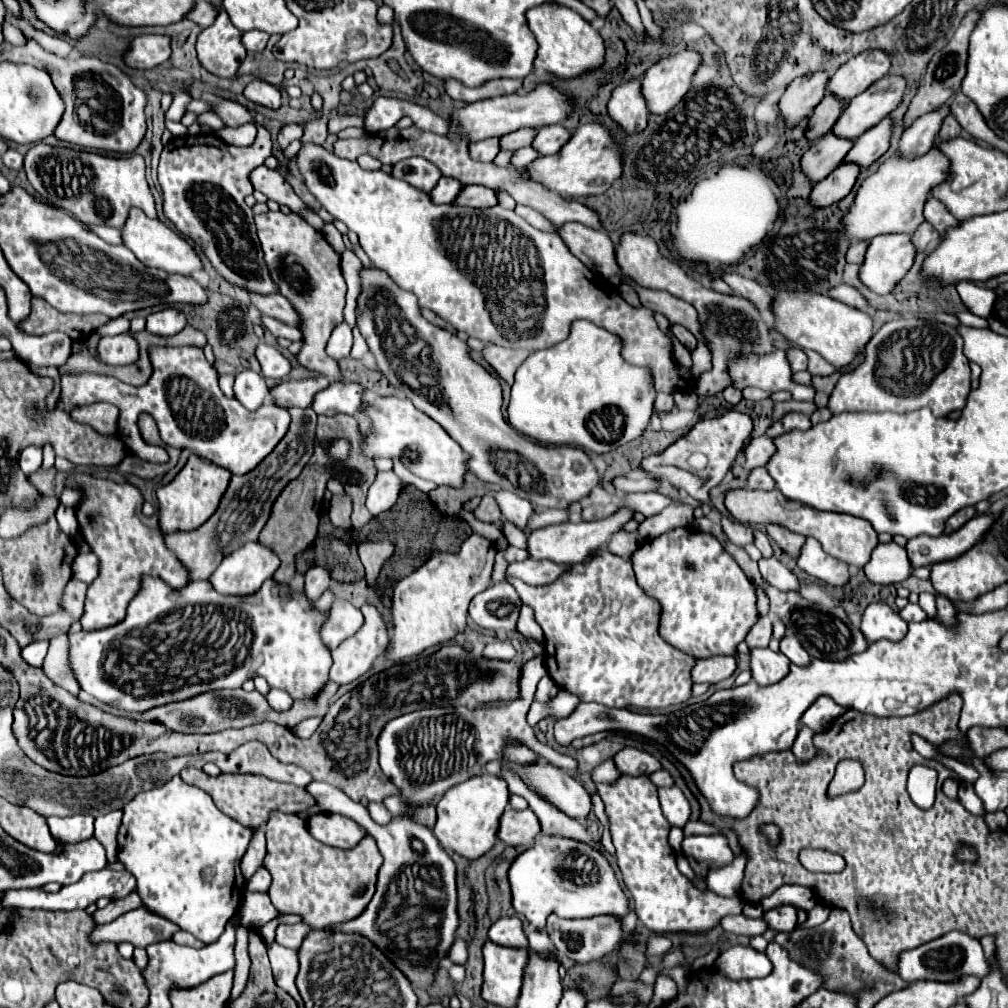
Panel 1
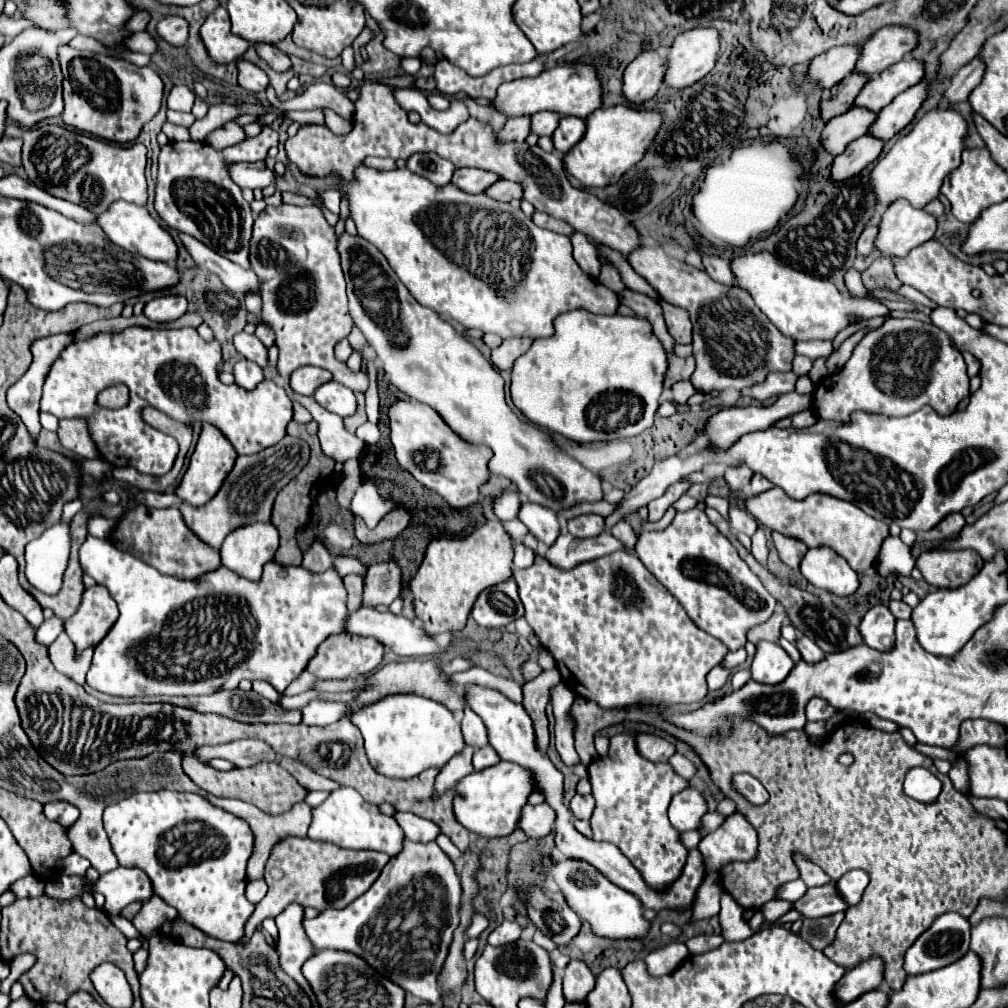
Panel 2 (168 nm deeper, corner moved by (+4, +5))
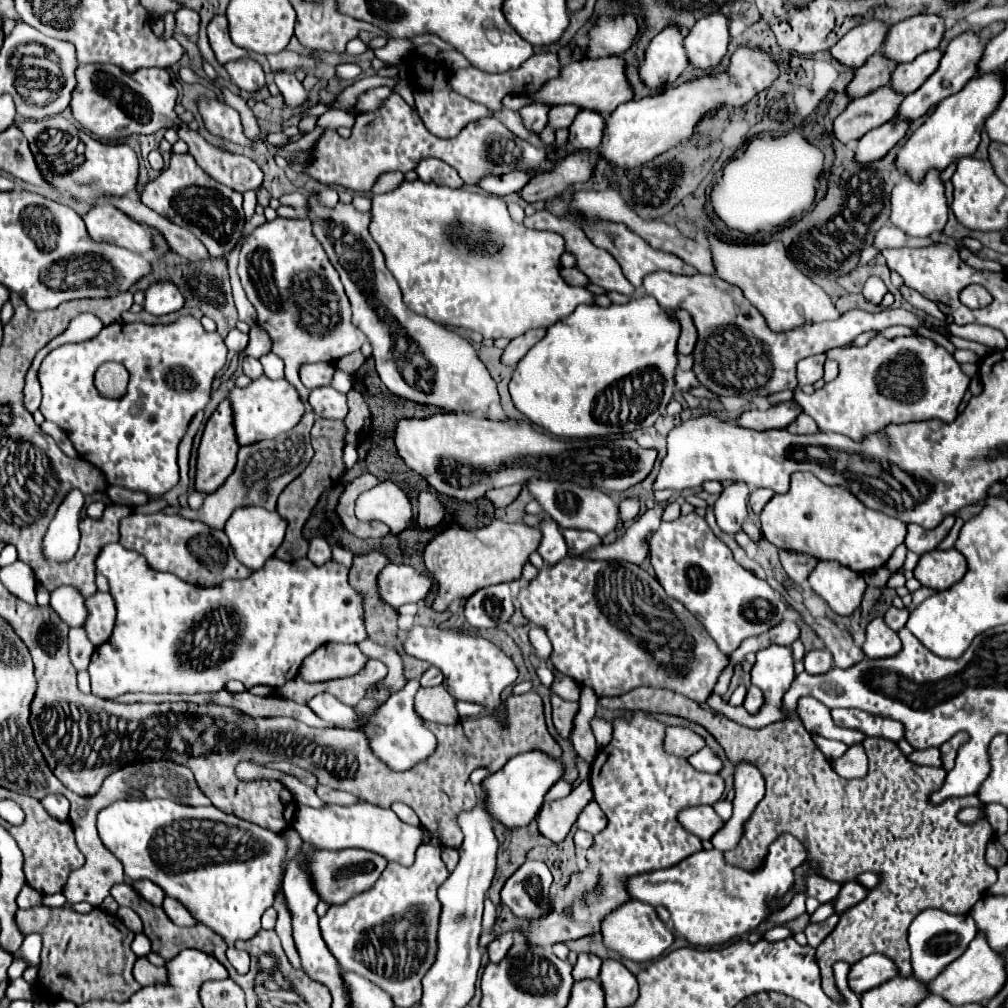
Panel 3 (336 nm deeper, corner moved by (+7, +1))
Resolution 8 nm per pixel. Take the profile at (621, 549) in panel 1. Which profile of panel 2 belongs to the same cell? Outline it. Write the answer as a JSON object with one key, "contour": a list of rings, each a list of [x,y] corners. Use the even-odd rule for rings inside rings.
{"contour":[[[624,520],[617,521],[617,523],[609,529],[609,533],[611,533],[613,537],[617,537],[617,539],[625,539],[629,549],[633,549],[633,547],[635,547],[635,543],[637,543],[637,535],[633,533],[631,525],[629,525],[629,523],[625,523]]]}

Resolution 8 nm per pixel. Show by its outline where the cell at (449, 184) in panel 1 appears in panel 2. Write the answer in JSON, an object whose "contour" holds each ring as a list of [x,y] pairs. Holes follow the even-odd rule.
{"contour":[[[457,169],[453,175],[453,183],[459,185],[467,193],[483,193],[489,185],[499,181],[497,173],[481,171],[481,169]]]}

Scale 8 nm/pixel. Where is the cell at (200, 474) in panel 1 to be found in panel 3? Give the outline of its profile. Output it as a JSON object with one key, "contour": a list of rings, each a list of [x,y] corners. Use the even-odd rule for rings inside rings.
{"contour":[[[222,401],[218,409],[212,413],[212,417],[206,423],[200,447],[198,447],[198,459],[196,459],[196,477],[194,477],[194,487],[198,493],[214,493],[224,479],[234,471],[236,465],[236,453],[238,453],[238,443],[234,437],[234,427],[232,427],[232,417],[230,417],[230,403]]]}

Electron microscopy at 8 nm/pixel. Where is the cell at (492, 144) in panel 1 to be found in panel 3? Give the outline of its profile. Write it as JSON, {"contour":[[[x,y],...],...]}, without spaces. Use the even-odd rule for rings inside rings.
{"contour":[[[530,103],[530,105],[522,107],[518,113],[520,113],[522,123],[524,123],[524,127],[526,127],[528,131],[540,133],[540,131],[546,127],[546,113],[548,113],[548,107],[546,107],[546,105]]]}

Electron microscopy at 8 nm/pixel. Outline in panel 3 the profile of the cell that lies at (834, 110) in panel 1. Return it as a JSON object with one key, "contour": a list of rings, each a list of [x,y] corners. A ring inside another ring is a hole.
{"contour":[[[874,53],[854,73],[854,79],[846,87],[846,95],[850,99],[858,99],[858,97],[864,97],[864,95],[876,91],[878,87],[888,85],[890,73],[894,71],[894,67],[896,67],[894,61],[886,61],[886,57],[882,57],[882,53]]]}

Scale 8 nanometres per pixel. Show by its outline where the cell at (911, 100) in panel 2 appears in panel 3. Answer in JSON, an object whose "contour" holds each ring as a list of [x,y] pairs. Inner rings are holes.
{"contour":[[[964,33],[956,39],[950,41],[944,57],[940,59],[938,69],[924,81],[924,85],[920,85],[916,91],[912,91],[910,95],[904,97],[904,101],[900,103],[898,111],[896,111],[896,121],[914,121],[918,117],[922,117],[930,107],[938,105],[942,99],[958,93],[974,75],[976,75],[976,61],[978,57],[982,57],[982,43],[978,41],[978,35],[974,33]]]}

